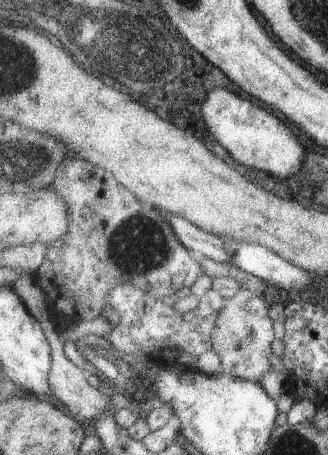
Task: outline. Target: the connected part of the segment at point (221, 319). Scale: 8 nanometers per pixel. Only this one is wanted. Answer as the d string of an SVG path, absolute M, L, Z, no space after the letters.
M239 289L217 317L216 328L212 331L212 355L222 360L221 371L233 378L242 378L261 384L263 374L272 370L269 357L273 354L271 343L275 339L273 322L269 317L269 304L247 289Z

